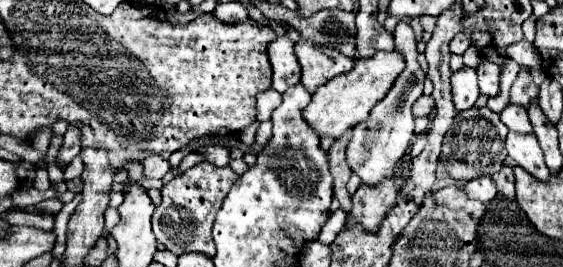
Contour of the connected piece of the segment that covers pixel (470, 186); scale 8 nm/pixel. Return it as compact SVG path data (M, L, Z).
M476 177L476 179L470 179L464 183L464 191L468 197L476 199L476 201L482 201L482 203L488 203L494 199L496 195L496 187L494 183L490 181L490 177Z

